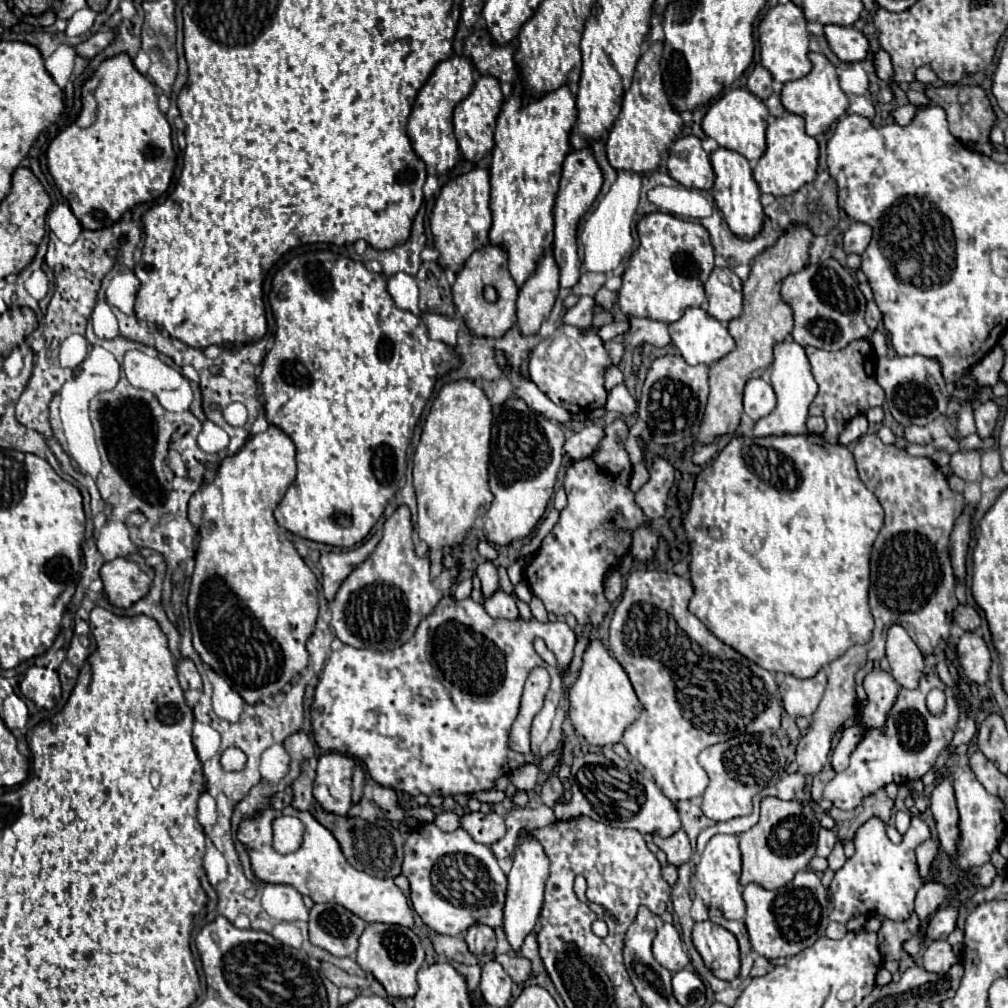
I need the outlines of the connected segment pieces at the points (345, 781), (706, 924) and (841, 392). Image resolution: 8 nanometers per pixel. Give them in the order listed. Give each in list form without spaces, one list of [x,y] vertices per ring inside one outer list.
[[[328,752],[318,760],[314,798],[326,812],[346,814],[350,810],[350,798],[354,804],[360,802],[364,794],[364,772],[360,772],[360,784],[354,784],[352,792],[354,766],[356,760],[340,752]]]
[[[704,920],[694,924],[692,938],[706,966],[718,978],[730,982],[740,974],[740,950],[732,932],[710,920]]]
[[[860,338],[858,342],[852,342],[850,346],[838,352],[826,352],[808,346],[806,354],[810,360],[812,376],[818,382],[818,394],[810,404],[810,416],[824,416],[827,428],[822,438],[830,444],[836,444],[838,434],[843,431],[848,420],[852,420],[858,414],[864,414],[872,406],[882,406],[884,402],[884,390],[878,386],[874,378],[872,346],[866,338]]]

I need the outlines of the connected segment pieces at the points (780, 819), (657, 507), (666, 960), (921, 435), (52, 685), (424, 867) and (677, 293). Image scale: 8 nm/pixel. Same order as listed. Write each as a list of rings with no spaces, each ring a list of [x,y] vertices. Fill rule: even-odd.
[[[762,798],[762,812],[756,826],[738,834],[742,852],[742,878],[740,884],[746,886],[756,882],[764,888],[782,888],[788,884],[798,870],[804,870],[816,854],[820,822],[808,802]]]
[[[656,458],[650,468],[650,480],[636,492],[636,504],[642,508],[642,512],[654,520],[664,516],[666,498],[674,484],[674,468],[668,460]]]
[[[664,924],[662,930],[658,930],[654,940],[654,958],[672,972],[682,970],[690,962],[688,954],[682,950],[680,934],[672,924]]]
[[[906,426],[904,428],[904,438],[910,444],[932,444],[932,436],[926,426]]]
[[[32,666],[20,682],[24,698],[32,700],[38,708],[54,708],[60,702],[58,672],[46,666]]]
[[[424,824],[416,826],[408,832],[406,844],[404,844],[404,864],[402,864],[402,874],[410,882],[410,896],[412,896],[412,906],[424,920],[428,928],[432,928],[438,934],[450,934],[458,936],[466,932],[474,924],[486,924],[490,928],[502,928],[502,910],[504,910],[504,900],[506,900],[506,874],[500,870],[498,860],[490,846],[474,842],[470,834],[462,828],[454,832],[442,832],[436,824]]]
[[[654,212],[638,222],[640,246],[630,258],[618,292],[620,310],[626,316],[650,318],[658,322],[676,322],[686,308],[706,302],[704,282],[714,268],[714,248],[706,228],[698,222],[686,222],[666,212]]]

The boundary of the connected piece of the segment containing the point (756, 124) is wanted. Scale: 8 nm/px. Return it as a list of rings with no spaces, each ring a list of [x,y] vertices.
[[[744,88],[730,90],[718,102],[710,106],[702,120],[702,128],[706,136],[714,138],[722,148],[734,150],[748,160],[758,160],[766,152],[766,126],[768,126],[768,108],[760,98],[750,94]]]

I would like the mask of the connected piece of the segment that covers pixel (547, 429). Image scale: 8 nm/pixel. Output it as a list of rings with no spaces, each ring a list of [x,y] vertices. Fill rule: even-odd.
[[[516,396],[500,406],[492,406],[492,414],[490,490],[494,502],[484,514],[484,534],[488,542],[506,546],[512,540],[528,536],[544,516],[562,462],[564,432],[558,424],[530,410],[526,402]]]

